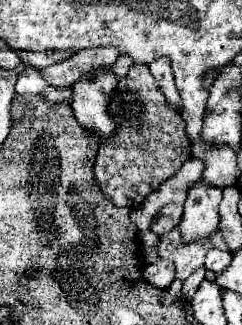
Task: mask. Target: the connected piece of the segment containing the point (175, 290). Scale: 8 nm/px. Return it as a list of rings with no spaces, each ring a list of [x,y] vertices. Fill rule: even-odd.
[[[175,279],[175,281],[165,289],[165,293],[163,293],[163,303],[179,301],[179,297],[181,297],[181,281]]]

